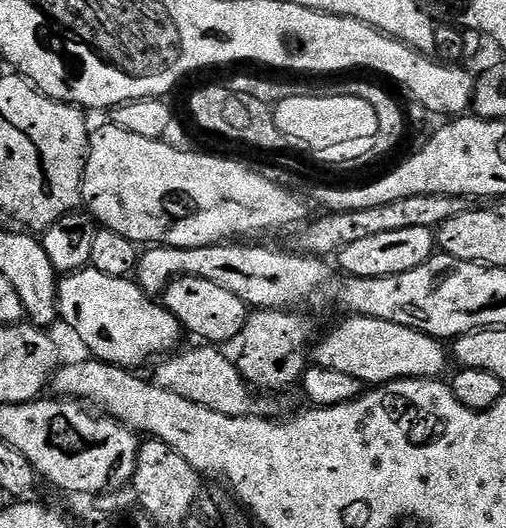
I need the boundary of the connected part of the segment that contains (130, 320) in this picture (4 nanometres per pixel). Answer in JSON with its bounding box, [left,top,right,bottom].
[59,267,181,370]

